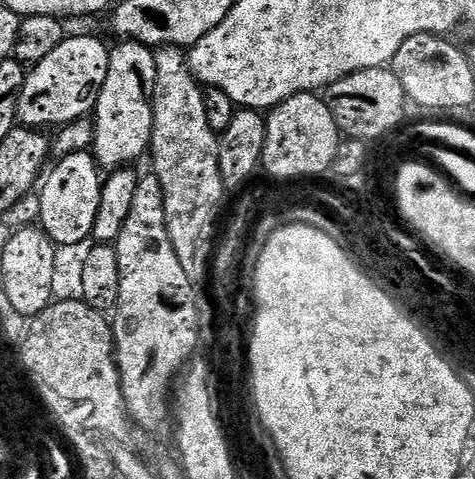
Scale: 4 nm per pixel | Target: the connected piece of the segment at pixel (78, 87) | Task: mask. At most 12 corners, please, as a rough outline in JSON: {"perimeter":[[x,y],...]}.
{"perimeter":[[64,38],[27,72],[17,120],[58,129],[95,110],[108,44]]}

